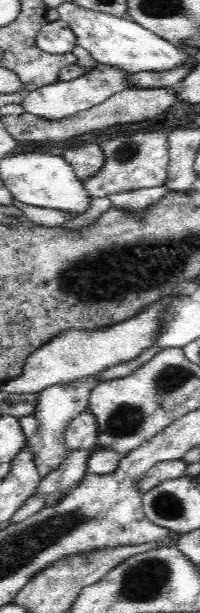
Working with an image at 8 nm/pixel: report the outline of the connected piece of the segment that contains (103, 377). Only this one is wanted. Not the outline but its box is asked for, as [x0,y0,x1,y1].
[27,343,162,476]

